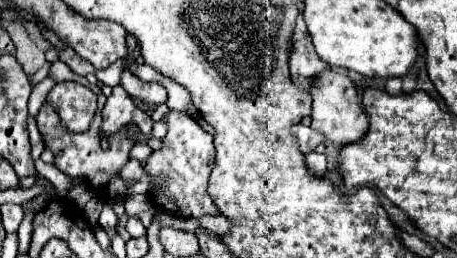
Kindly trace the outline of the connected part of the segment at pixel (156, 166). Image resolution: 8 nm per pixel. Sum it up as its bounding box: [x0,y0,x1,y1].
[141,110,219,218]

